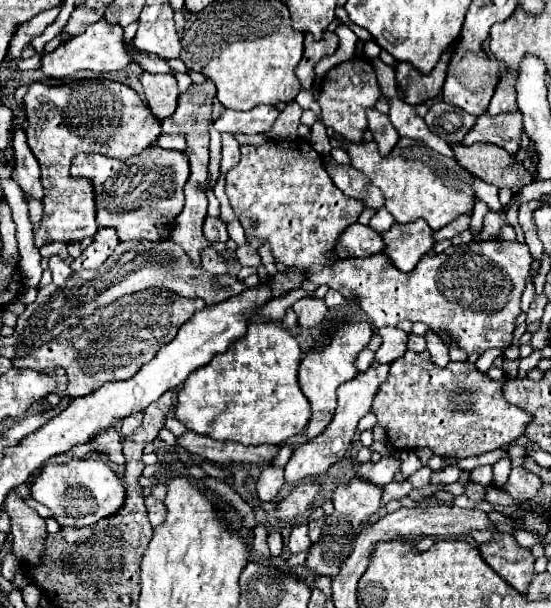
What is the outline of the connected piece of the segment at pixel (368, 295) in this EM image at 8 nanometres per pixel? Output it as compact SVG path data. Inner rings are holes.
M303 138L289 140L289 142L267 140L261 146L241 144L241 160L237 166L233 166L227 172L225 192L253 248L259 248L263 242L271 244L271 250L277 262L285 266L303 268L307 270L309 282L313 282L315 286L329 284L329 288L341 292L345 300L355 300L369 314L375 328L397 326L397 322L401 320L423 322L437 332L447 332L459 348L467 352L477 352L477 354L483 354L489 348L505 348L511 344L515 320L521 314L521 308L519 308L521 294L525 290L525 280L529 276L529 268L533 260L527 244L505 242L497 238L487 240L487 242L471 240L471 244L449 246L441 254L423 256L417 268L411 270L409 274L393 268L393 264L389 264L383 254L375 254L371 258L337 260L331 266L327 250L335 246L335 242L339 240L341 232L347 226L357 222L359 214L363 212L363 202L357 202L345 196L333 184L333 180L329 180L329 174L325 172L321 156L313 150L309 140L303 140Z

